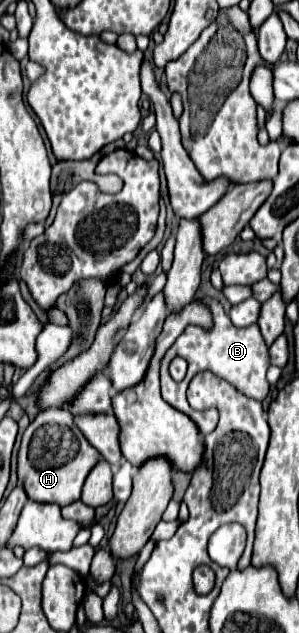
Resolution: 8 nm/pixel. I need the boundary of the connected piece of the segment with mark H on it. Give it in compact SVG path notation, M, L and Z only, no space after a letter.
M51 406L39 412L25 430L19 448L17 474L31 500L67 506L81 498L81 486L99 460L101 454L87 444L83 434L75 428L73 416L67 414L67 410Z

